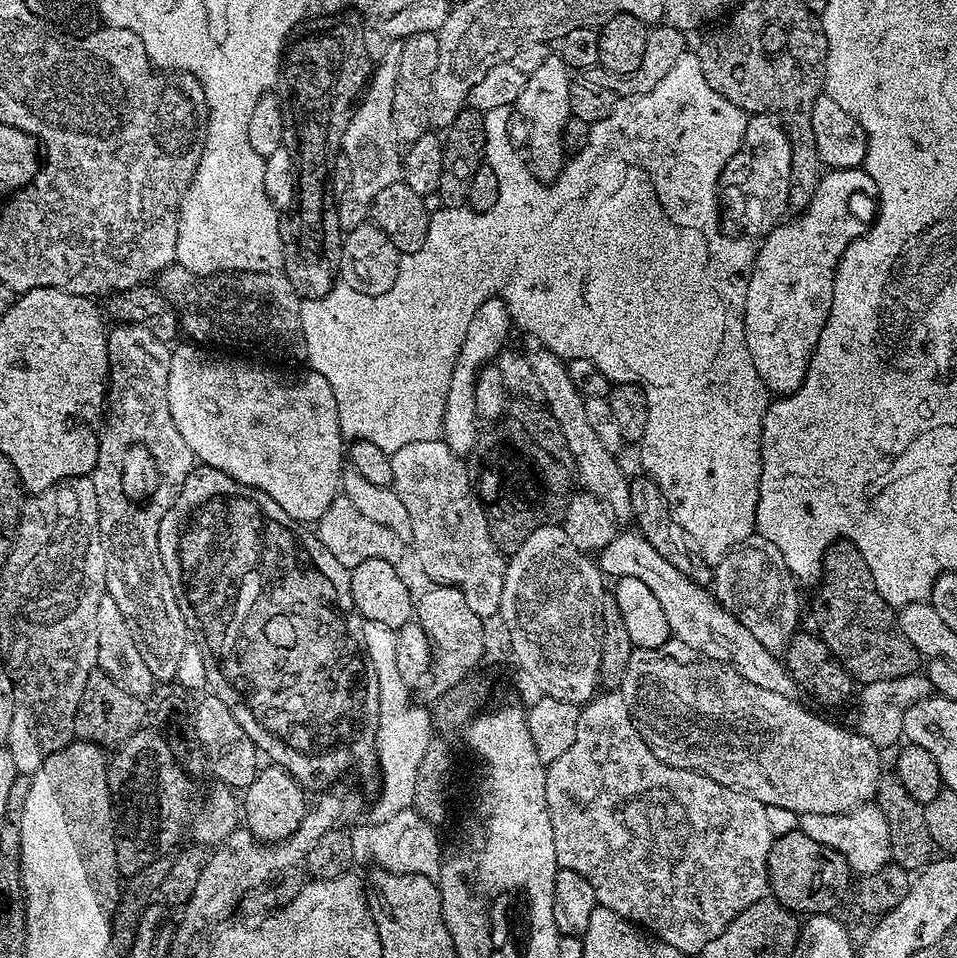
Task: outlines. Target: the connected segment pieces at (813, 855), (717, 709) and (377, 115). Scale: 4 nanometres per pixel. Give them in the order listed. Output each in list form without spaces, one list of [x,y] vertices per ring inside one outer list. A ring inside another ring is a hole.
[[[797,830],[773,839],[768,855],[770,892],[779,904],[791,912],[805,917],[835,913],[844,895],[847,892],[849,895],[853,880],[854,873],[848,867],[846,858],[842,858],[842,854],[830,846],[822,846],[822,842],[814,842],[814,838],[806,833]]]
[[[669,638],[661,648],[638,648],[633,647],[628,664],[622,673],[622,695],[628,704],[628,709],[637,728],[640,729],[645,740],[651,745],[652,752],[664,764],[669,764],[675,768],[691,768],[697,772],[704,773],[714,782],[718,782],[727,788],[733,788],[739,792],[747,792],[758,802],[765,806],[785,807],[786,810],[794,811],[797,814],[813,812],[814,814],[830,814],[839,816],[846,812],[853,812],[856,808],[863,808],[864,805],[873,803],[876,798],[876,790],[880,787],[880,756],[876,745],[870,742],[868,736],[860,735],[859,731],[851,730],[847,732],[844,728],[839,728],[836,724],[831,724],[828,720],[823,720],[820,716],[815,716],[806,708],[799,708],[795,704],[792,696],[774,694],[770,690],[762,690],[762,686],[754,686],[745,676],[733,668],[731,664],[723,664],[714,658],[706,658],[698,654],[698,650],[686,646],[686,642],[675,638]]]
[[[392,50],[384,61],[375,65],[370,79],[359,97],[360,105],[352,112],[344,128],[342,153],[350,160],[353,171],[349,200],[339,201],[339,223],[341,229],[351,230],[369,219],[374,198],[386,190],[386,186],[397,183],[402,176],[402,144],[396,139],[394,130],[394,90],[398,82],[399,51]]]

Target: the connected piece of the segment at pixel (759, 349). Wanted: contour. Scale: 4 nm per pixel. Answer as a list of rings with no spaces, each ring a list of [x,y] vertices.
[[[860,168],[832,170],[821,179],[814,198],[807,208],[799,213],[797,220],[781,222],[763,237],[756,255],[756,265],[746,286],[744,307],[744,333],[750,358],[754,358],[754,370],[762,378],[769,393],[781,397],[791,396],[804,384],[808,363],[816,350],[816,343],[826,326],[830,314],[836,267],[849,244],[861,235],[862,225],[851,214],[851,198],[854,193],[852,180],[862,176]]]

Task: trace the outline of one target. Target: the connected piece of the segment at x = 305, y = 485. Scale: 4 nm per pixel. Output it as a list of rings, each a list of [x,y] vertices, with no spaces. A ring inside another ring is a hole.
[[[192,342],[183,343],[172,348],[168,401],[170,418],[174,418],[174,426],[178,426],[178,434],[190,446],[193,457],[201,465],[222,470],[238,484],[270,494],[292,520],[319,522],[330,502],[337,498],[346,467],[346,437],[340,431],[338,402],[334,390],[330,390],[330,382],[311,370],[279,372],[276,368],[215,356],[208,352],[212,350]]]

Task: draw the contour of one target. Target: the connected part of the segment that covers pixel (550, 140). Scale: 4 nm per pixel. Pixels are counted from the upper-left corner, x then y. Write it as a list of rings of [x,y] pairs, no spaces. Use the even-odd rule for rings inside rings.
[[[550,54],[546,62],[538,66],[538,70],[527,73],[528,81],[517,98],[515,107],[520,108],[522,115],[528,119],[528,144],[532,147],[530,167],[537,180],[551,182],[560,177],[566,163],[566,153],[563,150],[563,132],[570,110],[570,86],[574,82],[573,73],[562,62],[558,54]]]

